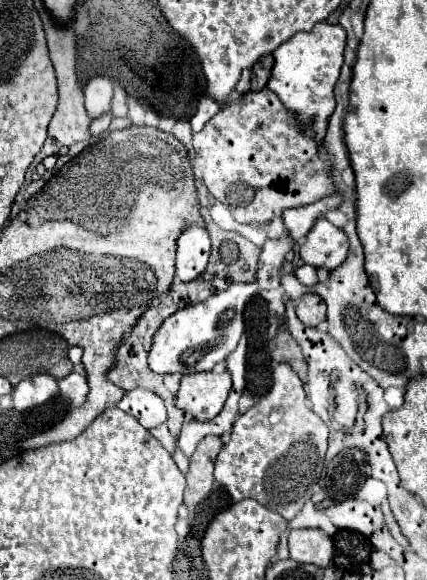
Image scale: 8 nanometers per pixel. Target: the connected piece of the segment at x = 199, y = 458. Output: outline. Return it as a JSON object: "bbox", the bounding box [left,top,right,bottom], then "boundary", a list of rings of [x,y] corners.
{"bbox":[184,437,222,507],"boundary":[[[206,437],[198,443],[194,455],[190,457],[190,467],[186,473],[186,491],[184,491],[184,505],[194,507],[202,503],[212,491],[212,471],[218,451],[222,449],[220,437]]]}

